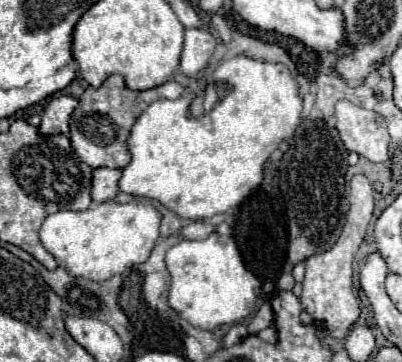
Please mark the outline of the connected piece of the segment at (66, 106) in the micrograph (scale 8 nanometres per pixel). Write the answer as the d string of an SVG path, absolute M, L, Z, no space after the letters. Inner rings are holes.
M73 96L53 98L43 112L39 132L41 134L69 134L69 120L77 104L79 102Z

